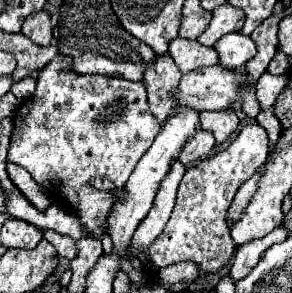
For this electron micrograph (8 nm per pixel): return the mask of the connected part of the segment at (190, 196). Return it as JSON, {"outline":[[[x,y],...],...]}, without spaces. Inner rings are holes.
{"outline":[[[248,124],[242,128],[242,132],[228,148],[188,166],[180,182],[178,200],[166,228],[144,250],[152,266],[150,270],[156,274],[166,266],[184,260],[192,260],[194,264],[198,264],[202,274],[216,274],[218,270],[226,268],[236,250],[236,242],[228,234],[226,210],[232,204],[232,198],[238,192],[238,188],[266,162],[266,158],[268,158],[268,136],[264,128],[258,124]]]}

